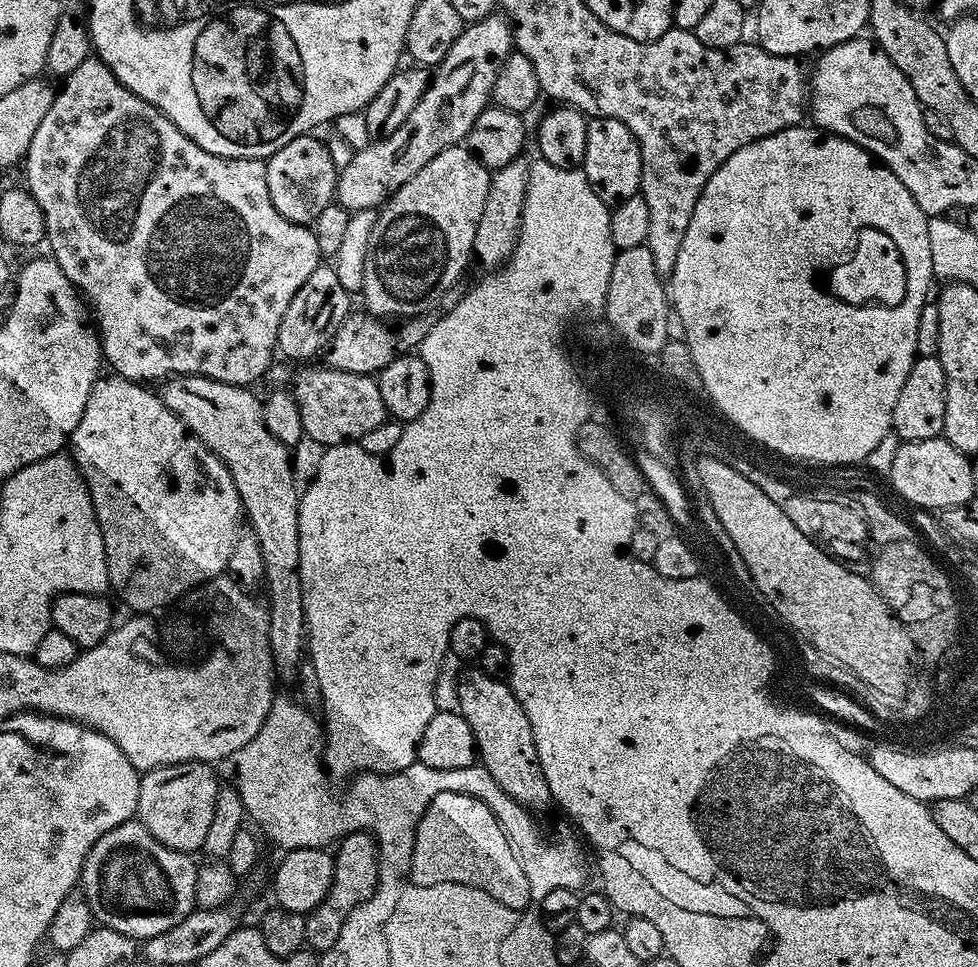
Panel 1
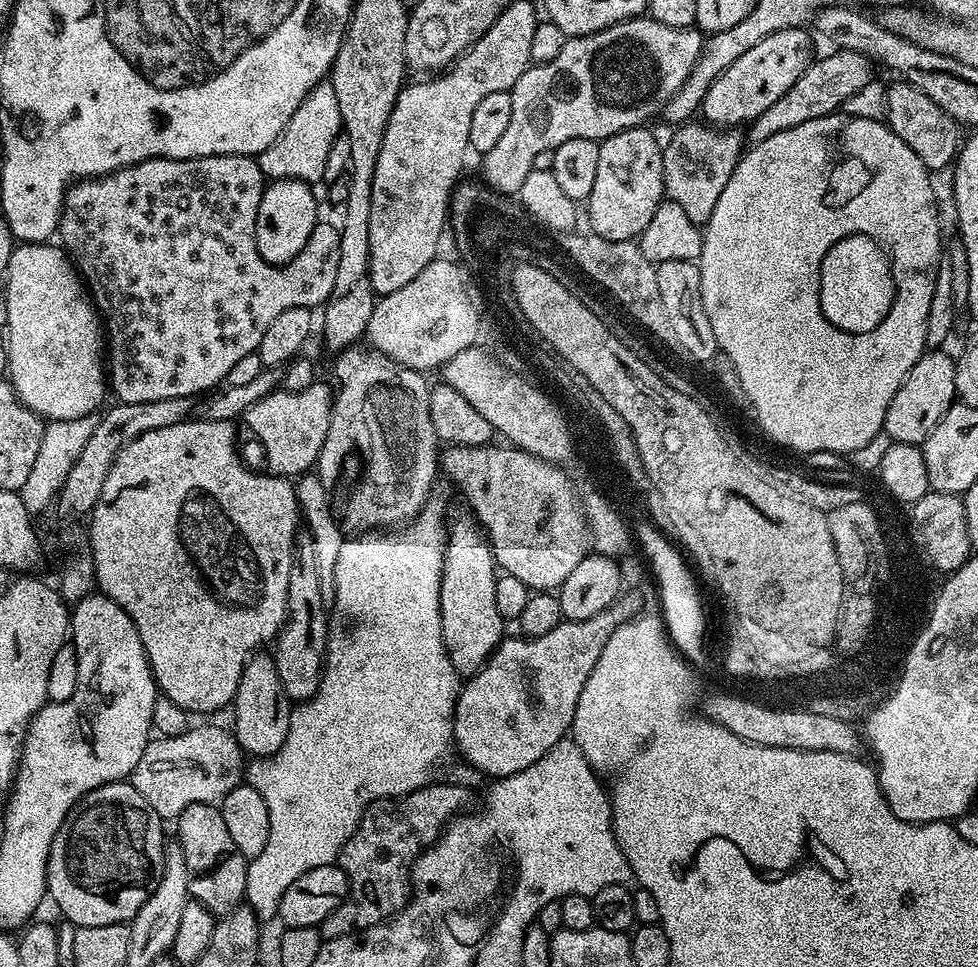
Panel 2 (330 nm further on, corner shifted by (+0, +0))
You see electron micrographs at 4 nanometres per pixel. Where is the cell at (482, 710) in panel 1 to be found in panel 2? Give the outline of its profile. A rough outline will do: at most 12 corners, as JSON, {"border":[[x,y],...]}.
{"border":[[471,519],[451,521],[440,639],[451,671],[483,670],[506,636],[496,557]]}

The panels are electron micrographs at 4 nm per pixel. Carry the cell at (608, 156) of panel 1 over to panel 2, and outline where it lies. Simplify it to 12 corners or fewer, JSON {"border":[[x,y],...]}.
{"border":[[644,126],[599,141],[587,227],[635,241],[665,199]]}

